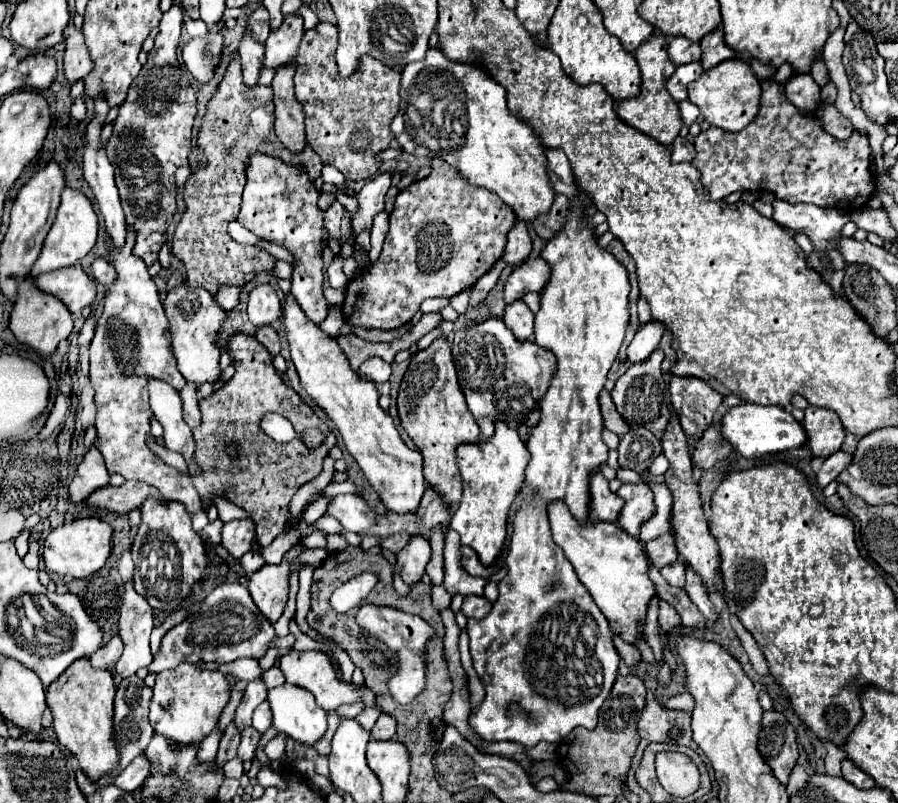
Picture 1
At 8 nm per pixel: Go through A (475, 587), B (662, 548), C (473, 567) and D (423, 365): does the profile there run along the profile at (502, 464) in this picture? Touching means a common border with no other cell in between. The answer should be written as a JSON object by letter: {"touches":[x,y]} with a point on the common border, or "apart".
{"A":{"touches":[457,534]},"B":"apart","C":{"touches":[478,556]},"D":{"touches":[459,471]}}

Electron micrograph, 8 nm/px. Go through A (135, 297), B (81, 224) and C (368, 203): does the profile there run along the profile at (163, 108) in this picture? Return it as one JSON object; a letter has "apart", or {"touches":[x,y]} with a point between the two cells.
{"A":{"touches":[133,247]},"B":"apart","C":"apart"}

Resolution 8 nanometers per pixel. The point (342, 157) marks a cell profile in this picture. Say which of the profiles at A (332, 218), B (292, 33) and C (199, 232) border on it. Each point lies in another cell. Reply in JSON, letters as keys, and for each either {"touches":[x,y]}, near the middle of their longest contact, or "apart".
{"A":"apart","B":{"touches":[299,47]},"C":{"touches":[317,154]}}

